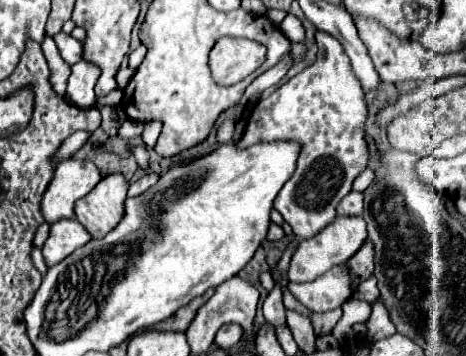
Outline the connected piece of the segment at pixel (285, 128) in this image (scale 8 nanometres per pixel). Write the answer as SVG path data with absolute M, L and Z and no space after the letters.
M317 32L317 44L319 44L317 62L313 62L303 72L299 72L283 86L279 86L269 98L259 100L247 120L243 138L237 142L237 148L247 148L259 142L279 142L279 140L299 142L301 154L297 158L295 174L291 176L289 182L285 182L285 186L279 190L275 198L275 210L293 228L297 240L307 240L315 236L337 218L337 204L345 194L351 192L353 180L367 168L367 160L369 160L367 142L363 140L365 120L367 120L365 92L359 86L355 72L351 70L351 62L343 52L343 46L325 32Z

